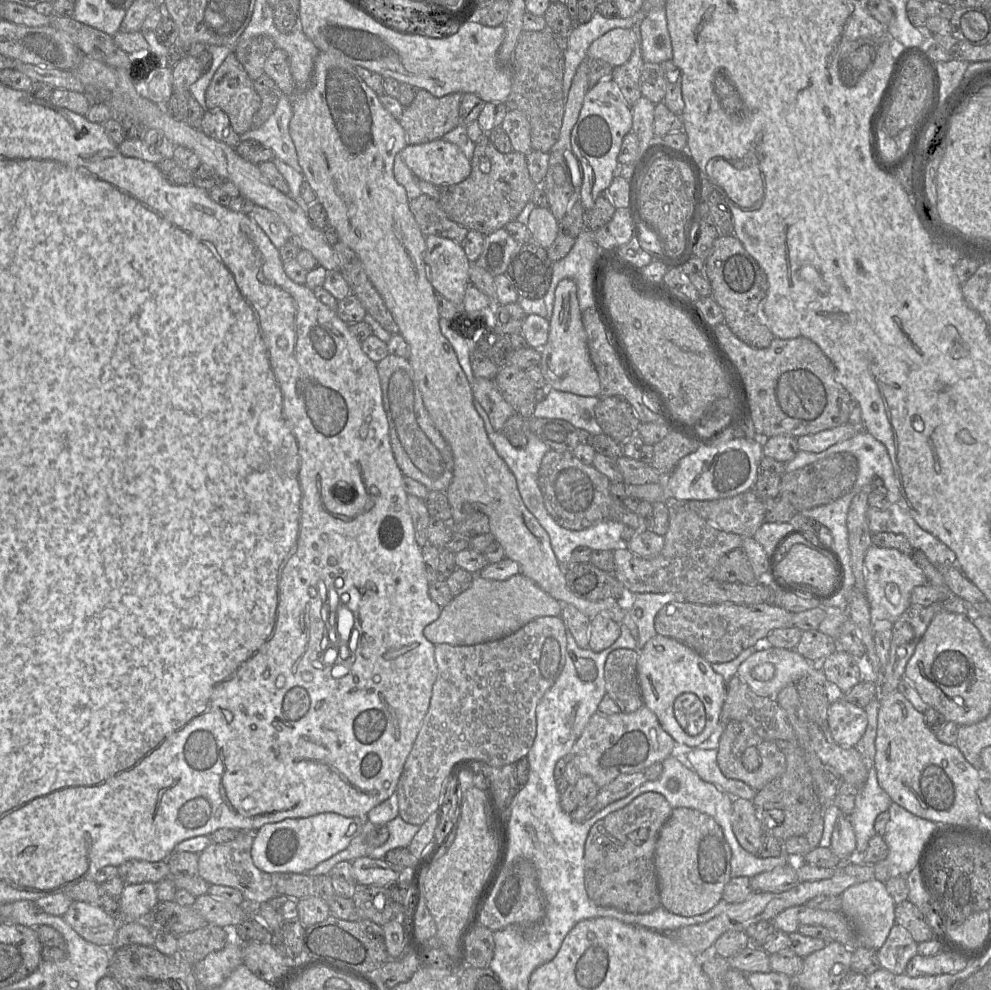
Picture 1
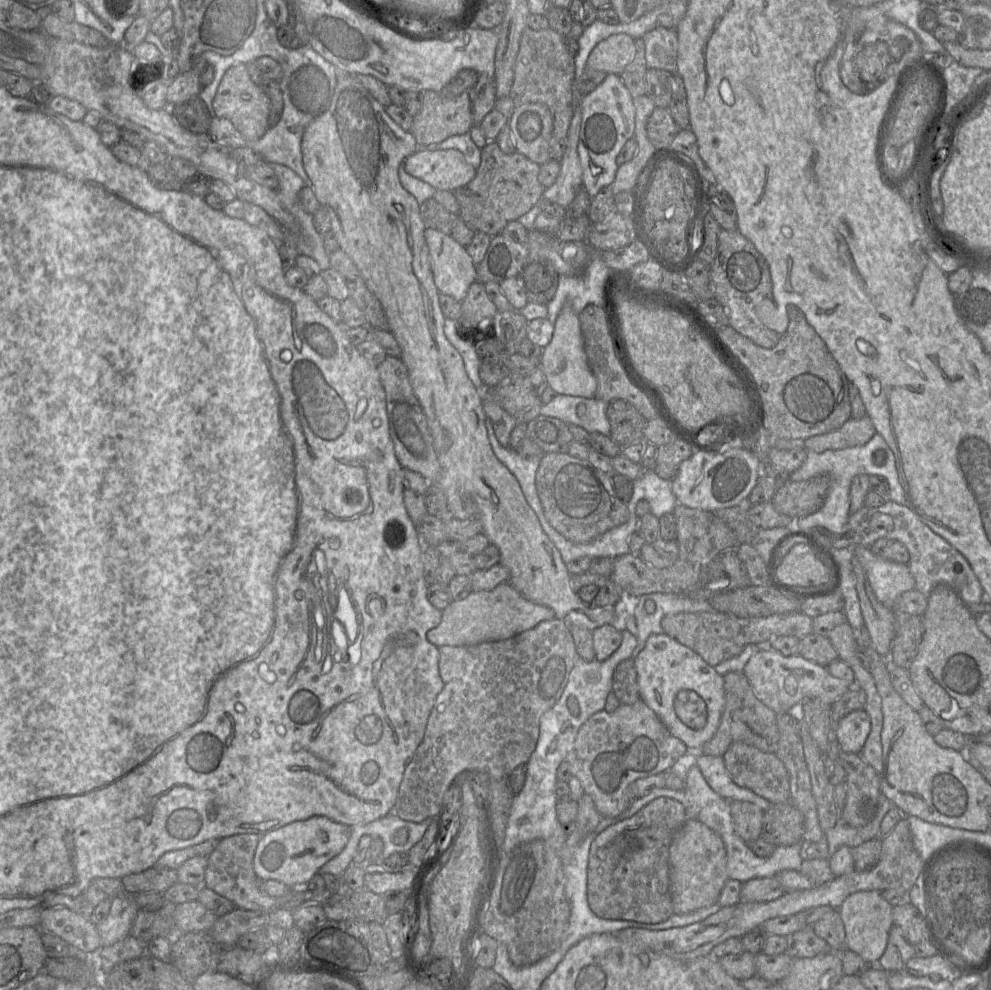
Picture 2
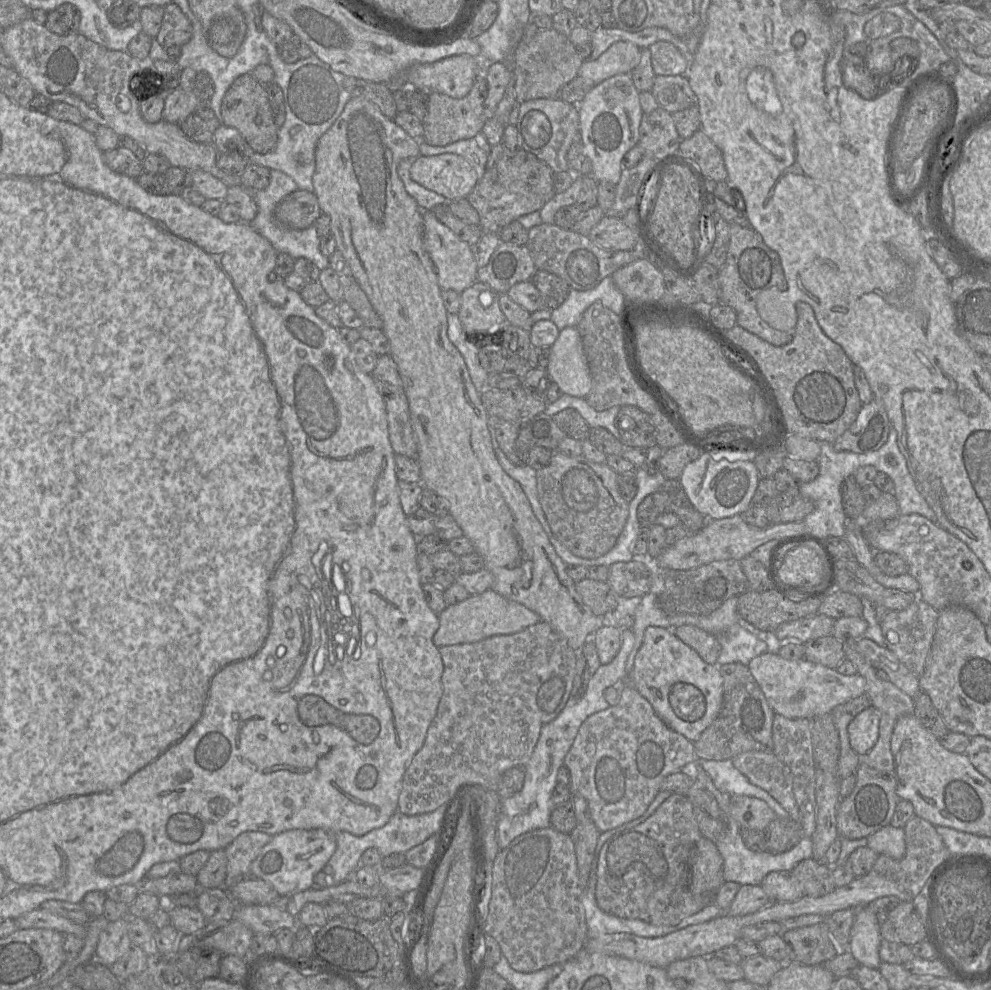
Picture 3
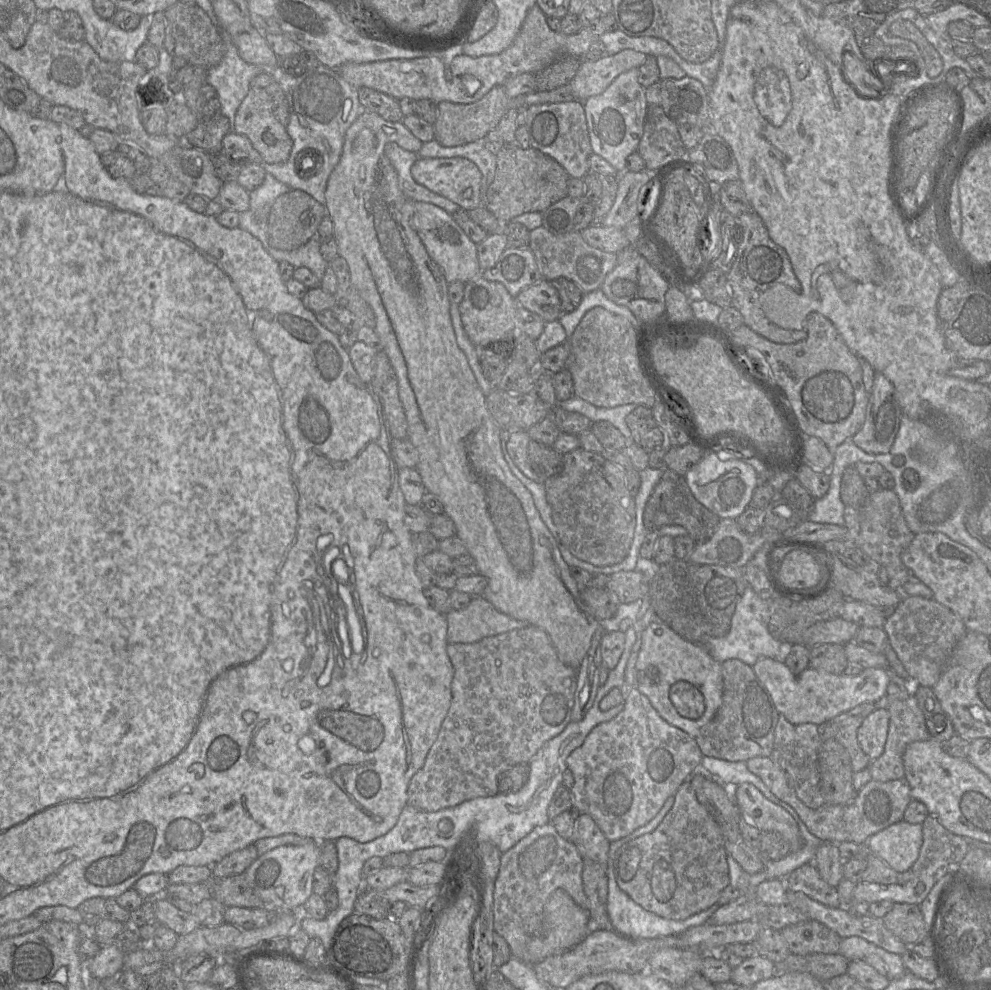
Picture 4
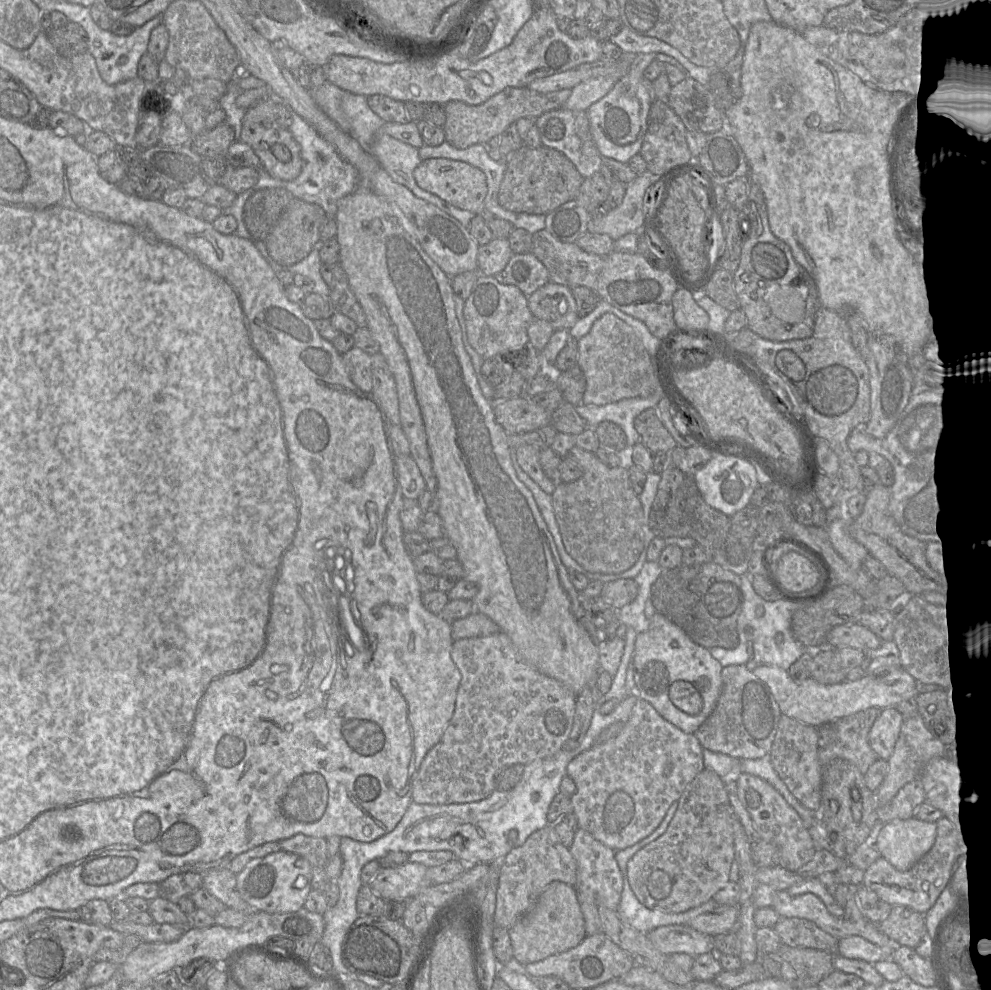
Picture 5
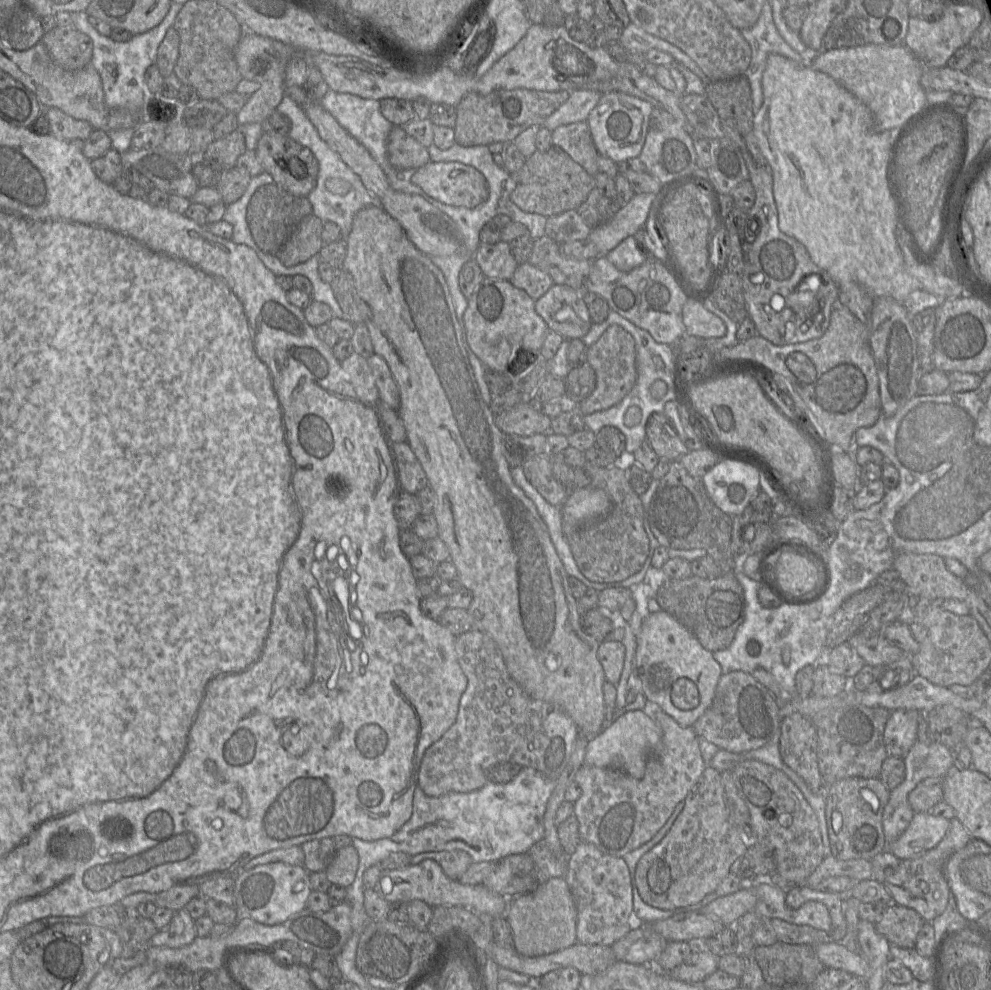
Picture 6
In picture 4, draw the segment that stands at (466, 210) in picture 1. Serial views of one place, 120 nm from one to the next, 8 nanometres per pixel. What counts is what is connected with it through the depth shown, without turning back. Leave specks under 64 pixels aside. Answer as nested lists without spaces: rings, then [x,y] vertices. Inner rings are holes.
[[[504,144],[495,154],[496,172],[489,185],[483,206],[503,225],[528,212],[543,212],[567,196],[569,175],[553,158],[533,148]]]

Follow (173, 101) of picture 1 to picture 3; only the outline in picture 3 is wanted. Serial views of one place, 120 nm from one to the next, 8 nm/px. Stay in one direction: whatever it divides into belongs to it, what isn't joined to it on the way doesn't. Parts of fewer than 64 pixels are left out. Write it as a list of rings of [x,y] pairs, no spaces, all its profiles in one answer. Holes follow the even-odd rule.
[[[198,106],[178,126],[189,139],[201,144],[213,144],[220,122],[210,106]]]

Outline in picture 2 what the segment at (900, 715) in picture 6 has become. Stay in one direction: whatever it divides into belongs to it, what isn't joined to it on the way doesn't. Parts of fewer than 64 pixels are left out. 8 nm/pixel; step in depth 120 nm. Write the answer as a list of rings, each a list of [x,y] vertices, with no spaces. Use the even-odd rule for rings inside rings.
[[[856,710],[834,725],[833,737],[844,752],[861,753],[871,730],[871,720],[865,710]]]

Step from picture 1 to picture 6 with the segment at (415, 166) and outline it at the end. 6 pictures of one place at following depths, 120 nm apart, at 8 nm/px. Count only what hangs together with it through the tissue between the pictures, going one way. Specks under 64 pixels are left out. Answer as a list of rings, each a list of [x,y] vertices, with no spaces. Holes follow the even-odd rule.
[[[428,162],[411,176],[411,182],[429,197],[447,205],[473,209],[488,199],[488,183],[474,167],[460,162]]]

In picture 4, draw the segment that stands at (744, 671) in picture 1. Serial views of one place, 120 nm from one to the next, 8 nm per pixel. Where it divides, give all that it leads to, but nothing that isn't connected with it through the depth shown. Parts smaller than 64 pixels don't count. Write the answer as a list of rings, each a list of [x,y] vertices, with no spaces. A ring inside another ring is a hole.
[[[761,658],[752,669],[769,692],[779,714],[792,724],[813,723],[820,726],[862,703],[876,703],[887,696],[890,682],[890,671],[883,668],[863,669],[859,675],[847,676],[809,666],[796,675],[782,660]]]

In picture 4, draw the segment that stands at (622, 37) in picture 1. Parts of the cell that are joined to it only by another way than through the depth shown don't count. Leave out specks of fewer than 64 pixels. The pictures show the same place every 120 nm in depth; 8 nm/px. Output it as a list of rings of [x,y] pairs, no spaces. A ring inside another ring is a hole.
[[[624,49],[598,60],[582,61],[569,82],[576,100],[585,101],[601,94],[621,73],[639,68],[647,56],[633,49]]]

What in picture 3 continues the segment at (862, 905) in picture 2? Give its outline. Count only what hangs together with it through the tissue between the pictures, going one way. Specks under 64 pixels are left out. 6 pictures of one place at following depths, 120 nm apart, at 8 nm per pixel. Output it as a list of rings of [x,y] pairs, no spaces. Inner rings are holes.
[[[869,906],[861,907],[856,911],[848,950],[861,966],[879,969],[881,965],[879,948],[880,923],[878,915]]]

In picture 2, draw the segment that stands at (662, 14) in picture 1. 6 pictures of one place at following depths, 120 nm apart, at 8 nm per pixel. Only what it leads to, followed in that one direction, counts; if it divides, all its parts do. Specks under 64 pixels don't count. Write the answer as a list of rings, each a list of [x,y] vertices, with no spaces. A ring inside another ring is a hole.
[[[657,27],[643,36],[649,68],[677,73],[678,39],[674,29]]]

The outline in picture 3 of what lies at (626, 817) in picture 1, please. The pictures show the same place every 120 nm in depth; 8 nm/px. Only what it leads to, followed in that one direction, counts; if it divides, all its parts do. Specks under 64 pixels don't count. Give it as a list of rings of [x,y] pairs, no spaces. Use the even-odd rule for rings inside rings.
[[[674,792],[644,822],[615,834],[602,846],[597,862],[595,889],[599,908],[619,918],[639,919],[657,926],[674,926],[714,903],[716,894],[695,895],[689,887],[689,858],[701,837],[693,804],[686,795]]]

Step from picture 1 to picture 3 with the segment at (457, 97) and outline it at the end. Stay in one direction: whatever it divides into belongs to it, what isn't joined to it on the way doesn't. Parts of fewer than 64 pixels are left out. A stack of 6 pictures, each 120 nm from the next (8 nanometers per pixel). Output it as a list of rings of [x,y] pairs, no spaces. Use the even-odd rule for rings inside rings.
[[[483,72],[476,76],[471,90],[463,98],[456,99],[438,92],[429,93],[428,111],[422,121],[423,136],[420,141],[431,146],[446,146],[459,140],[474,138],[489,116],[483,106],[486,96],[487,85]]]

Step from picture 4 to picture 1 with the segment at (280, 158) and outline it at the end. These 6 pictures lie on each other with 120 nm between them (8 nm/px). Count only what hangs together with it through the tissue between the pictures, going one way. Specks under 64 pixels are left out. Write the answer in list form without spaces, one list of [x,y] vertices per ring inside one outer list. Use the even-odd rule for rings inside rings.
[[[234,53],[229,54],[216,70],[205,92],[208,110],[221,110],[227,114],[234,131],[241,135],[252,128],[252,120],[261,105],[253,82]]]

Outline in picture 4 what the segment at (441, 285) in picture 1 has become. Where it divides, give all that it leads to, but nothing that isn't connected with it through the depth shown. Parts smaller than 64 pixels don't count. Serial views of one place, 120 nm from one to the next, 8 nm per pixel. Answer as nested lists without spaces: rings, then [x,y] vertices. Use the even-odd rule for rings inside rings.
[[[410,201],[410,219],[428,256],[440,267],[448,284],[465,284],[480,275],[482,270],[478,264],[476,244],[459,227],[451,214],[433,204]]]

